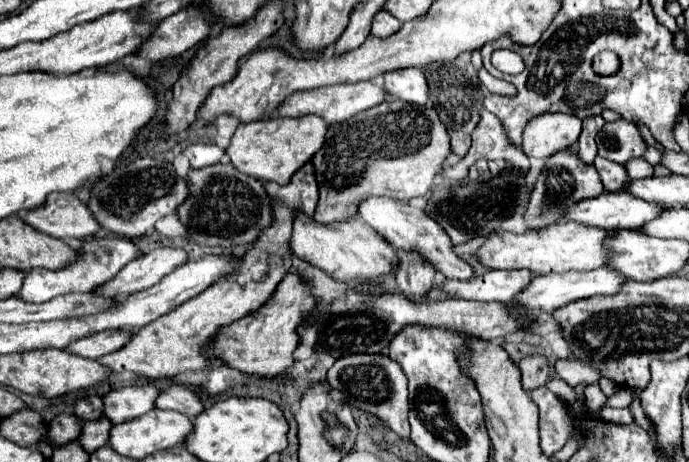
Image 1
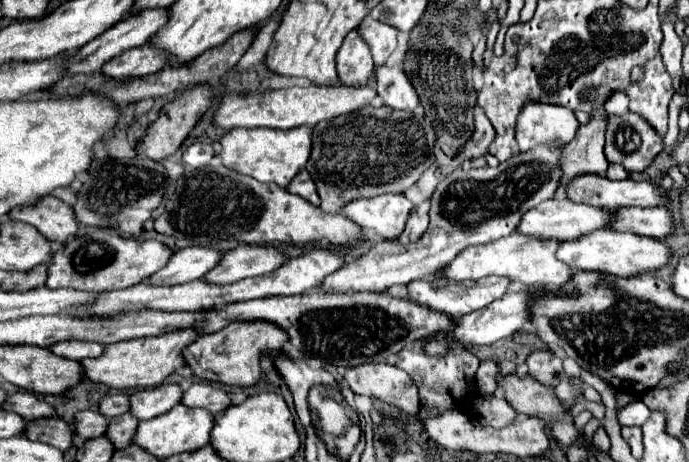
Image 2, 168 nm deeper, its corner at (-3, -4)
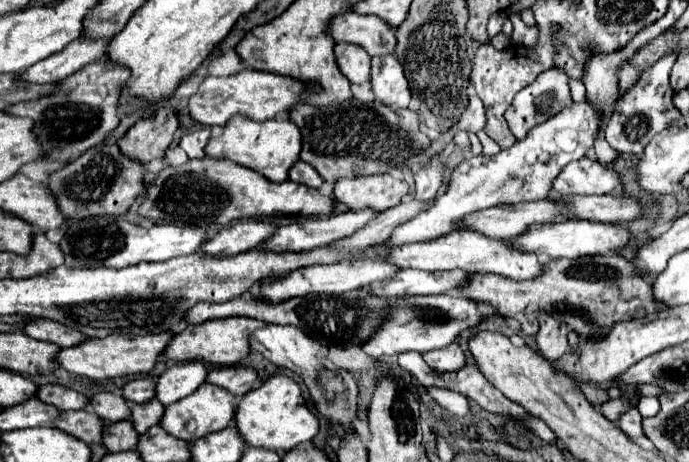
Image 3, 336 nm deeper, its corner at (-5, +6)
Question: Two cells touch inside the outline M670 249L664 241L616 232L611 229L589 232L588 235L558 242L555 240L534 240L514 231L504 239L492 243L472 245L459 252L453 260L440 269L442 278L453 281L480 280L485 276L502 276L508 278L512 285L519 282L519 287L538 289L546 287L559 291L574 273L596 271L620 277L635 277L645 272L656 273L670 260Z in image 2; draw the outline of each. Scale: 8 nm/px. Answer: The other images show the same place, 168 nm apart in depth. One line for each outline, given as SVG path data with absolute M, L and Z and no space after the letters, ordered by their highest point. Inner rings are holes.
M607 229L589 232L588 235L559 243L555 256L574 273L585 270L620 277L635 277L645 272L655 274L659 268L668 264L670 249L662 240Z
M514 231L512 235L504 236L504 239L465 248L454 256L449 265L440 269L439 273L442 278L453 281L480 280L491 275L502 276L508 278L512 285L519 282L519 287L546 287L559 291L560 286L574 276L571 268L555 256L559 243L555 240L534 240L533 237L522 236Z

